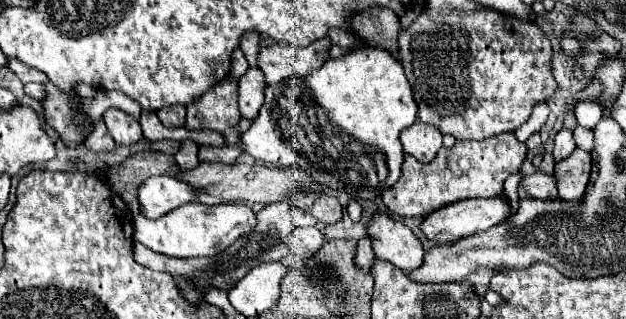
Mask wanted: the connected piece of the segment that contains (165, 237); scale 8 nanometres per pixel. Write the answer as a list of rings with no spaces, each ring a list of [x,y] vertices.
[[[192,201],[180,209],[172,209],[160,219],[146,221],[140,213],[132,217],[134,221],[134,241],[140,241],[156,253],[170,257],[213,257],[230,247],[238,237],[252,231],[256,217],[252,209],[244,203],[222,203],[222,205],[202,205]]]

